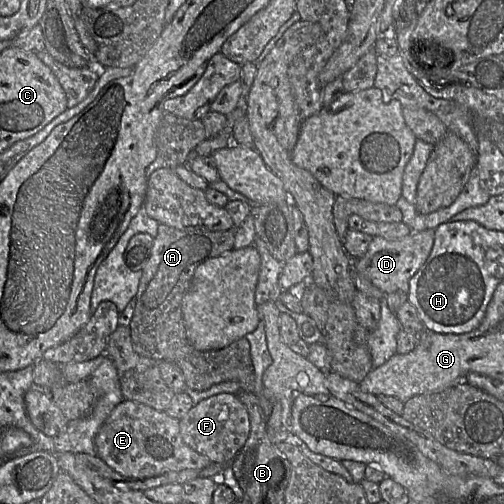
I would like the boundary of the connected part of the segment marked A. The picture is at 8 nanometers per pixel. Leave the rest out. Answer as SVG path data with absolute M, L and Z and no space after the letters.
M159 223L149 260L142 270L136 294L136 308L129 324L134 349L140 355L177 364L182 370L188 389L202 391L221 382L235 381L240 384L240 390L254 393L255 376L248 339L244 336L218 350L198 350L187 338L182 316L182 299L190 287L196 268L205 260L234 249L234 241L235 228L218 231L194 227L177 229Z

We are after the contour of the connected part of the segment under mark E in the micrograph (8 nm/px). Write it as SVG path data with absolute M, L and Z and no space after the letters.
M124 399L117 404L95 438L97 455L124 476L153 477L184 469L202 470L212 462L208 457L187 446L181 436L180 419L171 417L167 410L157 410L145 403Z

